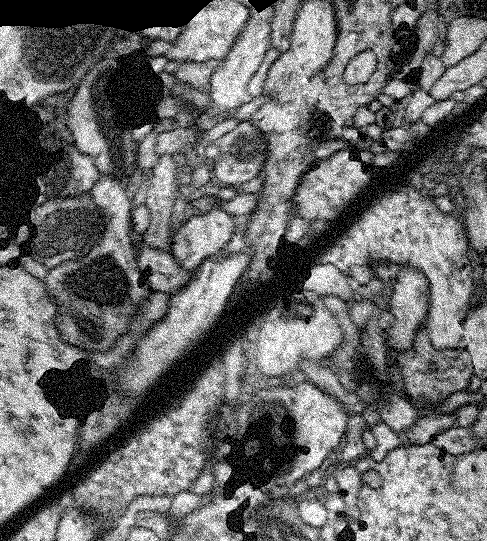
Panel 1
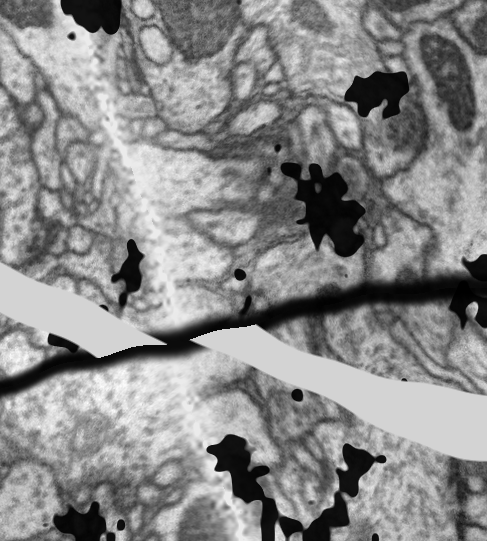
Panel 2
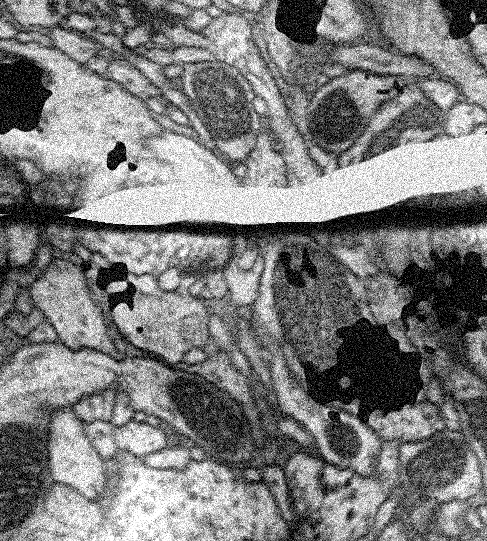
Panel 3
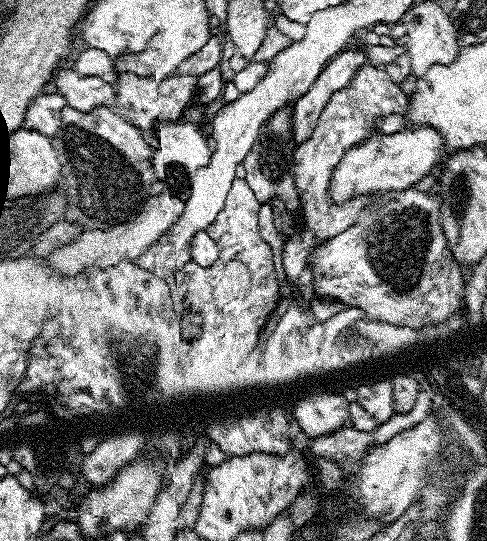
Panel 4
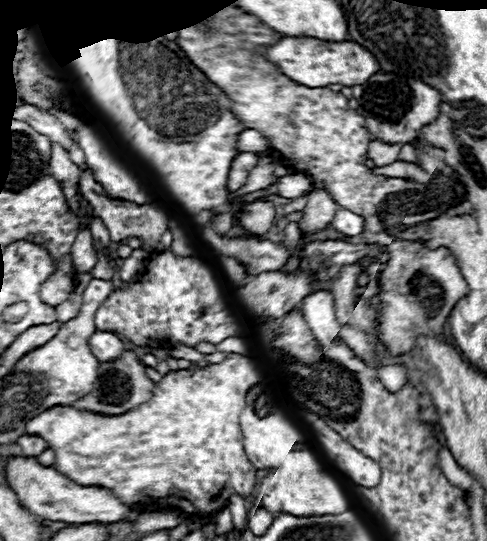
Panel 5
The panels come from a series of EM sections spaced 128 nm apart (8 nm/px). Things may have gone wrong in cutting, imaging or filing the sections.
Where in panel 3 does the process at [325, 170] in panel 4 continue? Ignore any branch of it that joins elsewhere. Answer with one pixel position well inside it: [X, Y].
[130, 79]

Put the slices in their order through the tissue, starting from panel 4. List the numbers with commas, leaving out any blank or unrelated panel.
4, 3, 1, 5, 2

